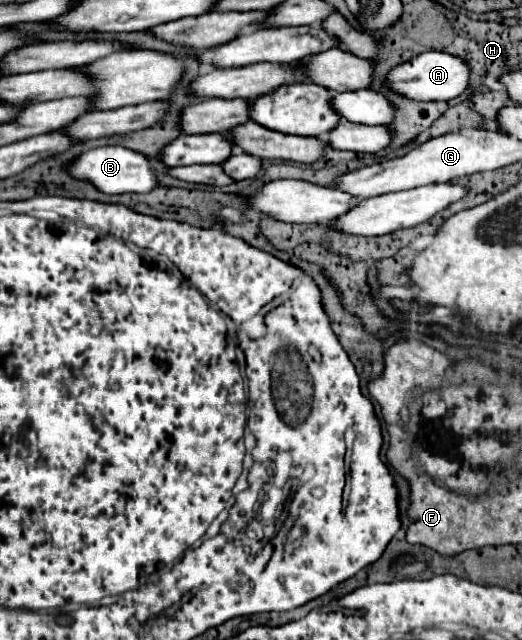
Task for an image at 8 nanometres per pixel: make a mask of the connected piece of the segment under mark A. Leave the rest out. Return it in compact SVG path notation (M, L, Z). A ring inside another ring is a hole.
M425 51L413 57L411 61L397 65L387 75L387 85L397 93L407 95L409 99L447 101L461 95L469 87L469 79L471 79L471 65L465 59L451 57L449 53L441 53L441 51Z

